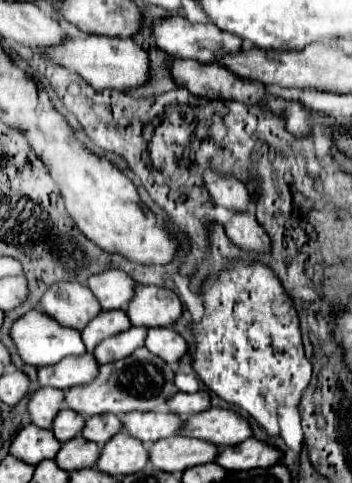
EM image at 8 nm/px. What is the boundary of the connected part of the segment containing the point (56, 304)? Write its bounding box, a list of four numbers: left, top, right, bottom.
[40,283,102,331]

